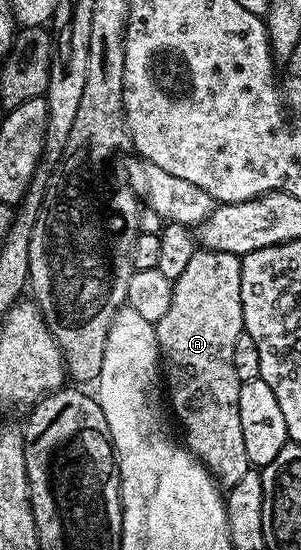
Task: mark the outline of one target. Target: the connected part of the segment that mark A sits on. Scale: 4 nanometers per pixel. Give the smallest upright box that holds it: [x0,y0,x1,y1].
[155,250,250,490]

